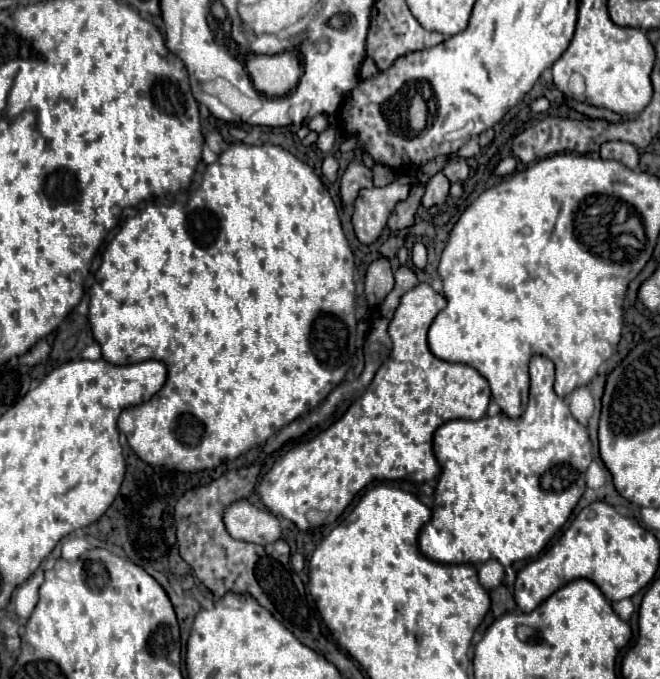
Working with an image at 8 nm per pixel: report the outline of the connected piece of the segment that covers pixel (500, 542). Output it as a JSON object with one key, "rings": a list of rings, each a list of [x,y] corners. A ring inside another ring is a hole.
{"rings":[[[532,356],[530,358],[530,396],[528,396],[528,406],[526,406],[526,410],[522,412],[520,418],[512,420],[512,418],[504,416],[504,414],[498,414],[494,418],[486,416],[486,418],[480,418],[480,420],[450,420],[450,422],[442,424],[434,432],[434,456],[436,456],[436,460],[440,464],[442,474],[440,474],[440,480],[438,480],[436,492],[434,492],[432,518],[422,528],[420,538],[418,538],[418,548],[426,558],[430,558],[434,562],[440,562],[440,564],[484,564],[486,560],[494,558],[500,564],[510,566],[512,562],[528,560],[528,558],[538,556],[546,548],[546,544],[558,534],[558,530],[566,524],[566,520],[570,518],[574,506],[578,504],[580,496],[586,490],[584,476],[586,476],[588,464],[592,462],[592,444],[590,444],[586,428],[570,414],[568,404],[562,398],[556,396],[552,386],[554,386],[554,364],[546,356]]]}

